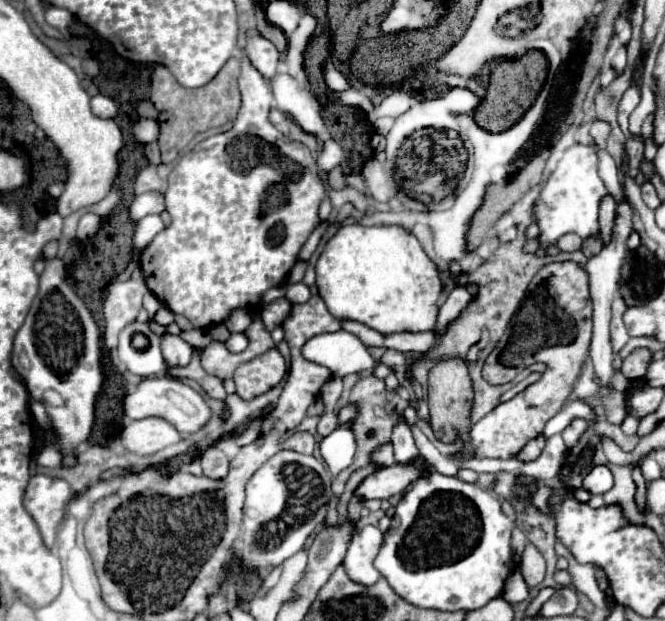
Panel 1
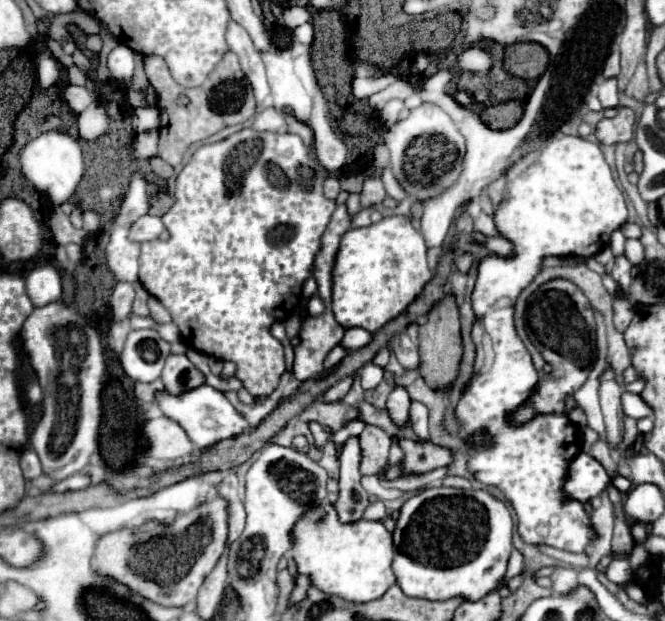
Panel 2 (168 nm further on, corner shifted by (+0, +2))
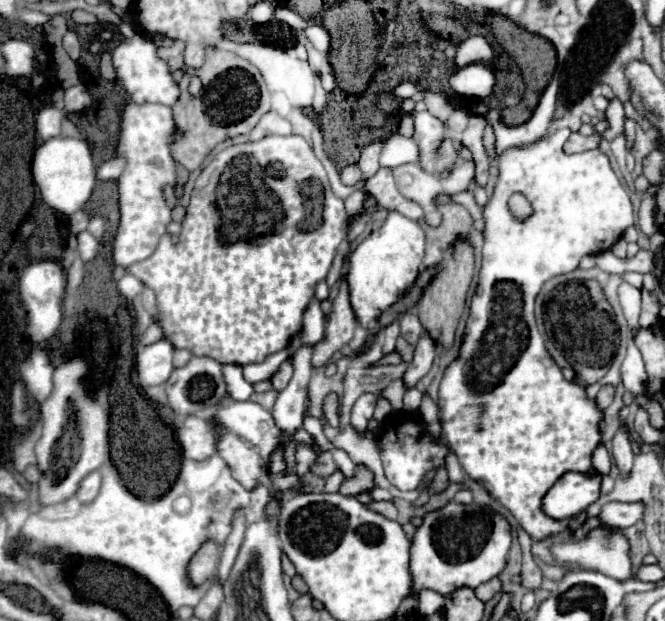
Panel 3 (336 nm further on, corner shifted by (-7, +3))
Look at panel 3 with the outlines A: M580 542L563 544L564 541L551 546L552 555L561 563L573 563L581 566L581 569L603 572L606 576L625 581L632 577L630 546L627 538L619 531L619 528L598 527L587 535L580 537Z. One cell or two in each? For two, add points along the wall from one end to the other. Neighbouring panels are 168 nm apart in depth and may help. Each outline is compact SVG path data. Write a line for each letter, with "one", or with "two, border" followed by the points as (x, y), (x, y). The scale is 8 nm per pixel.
A: one

